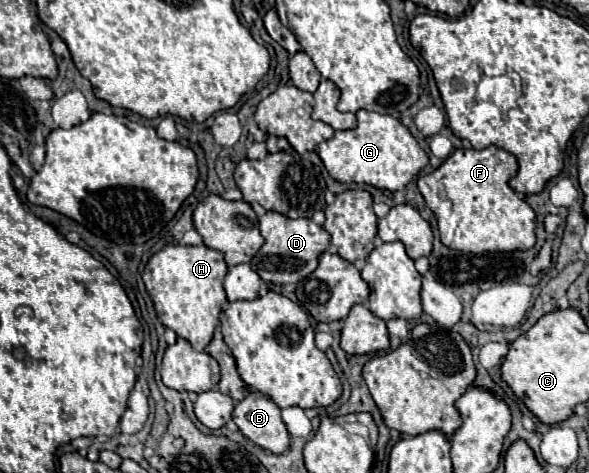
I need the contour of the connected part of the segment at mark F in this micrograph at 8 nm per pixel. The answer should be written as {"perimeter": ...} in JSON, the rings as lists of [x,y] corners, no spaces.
{"perimeter":[[[492,145],[480,151],[456,149],[436,171],[418,179],[418,189],[438,219],[438,231],[446,247],[464,253],[490,253],[526,251],[534,245],[536,215],[508,185],[516,171],[516,157]]]}

